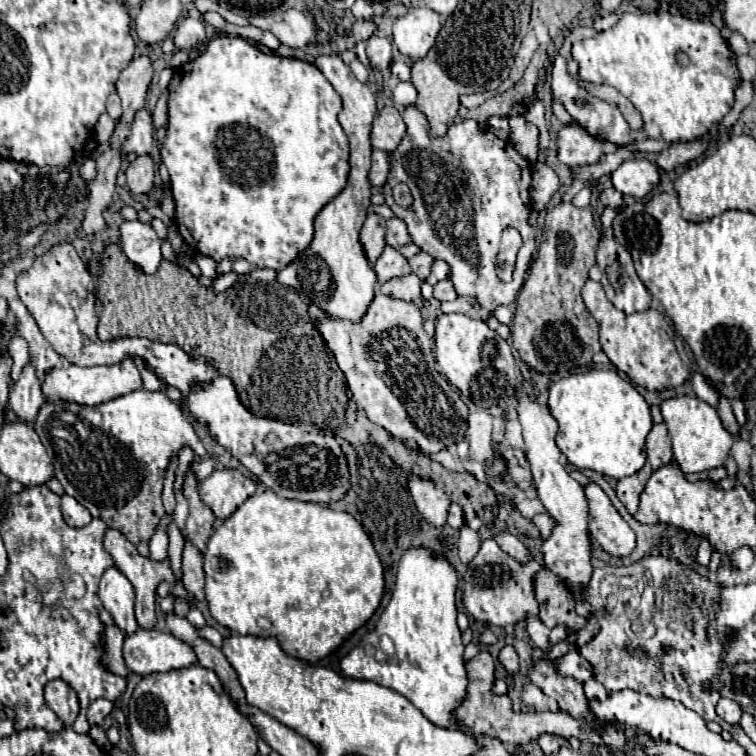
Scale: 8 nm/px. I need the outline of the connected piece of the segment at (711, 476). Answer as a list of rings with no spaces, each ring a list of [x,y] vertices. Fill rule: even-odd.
[[[715,467],[715,469],[709,469],[705,473],[697,473],[697,475],[687,475],[689,481],[697,481],[697,479],[709,479],[709,481],[721,481],[723,477],[727,477],[727,471],[725,467]]]

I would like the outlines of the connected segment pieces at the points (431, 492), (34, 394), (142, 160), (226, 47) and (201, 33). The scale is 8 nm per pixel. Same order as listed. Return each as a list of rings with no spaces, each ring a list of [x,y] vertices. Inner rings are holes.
[[[411,475],[407,479],[407,487],[409,487],[409,493],[411,493],[419,513],[425,517],[425,521],[435,527],[445,525],[447,509],[451,505],[451,499],[445,495],[445,491],[439,489],[433,481],[415,477],[415,475]]]
[[[27,365],[21,373],[21,379],[15,383],[13,391],[9,393],[9,407],[19,419],[33,423],[43,403],[45,397],[41,393],[41,381],[37,379],[35,369]]]
[[[149,155],[137,157],[125,171],[127,175],[127,189],[133,195],[149,193],[153,187],[153,175],[155,175],[155,165]]]
[[[217,35],[205,45],[205,51],[197,59],[187,61],[179,69],[175,69],[175,75],[169,81],[167,89],[169,89],[169,125],[167,125],[167,139],[163,143],[161,157],[169,169],[171,193],[175,201],[175,223],[183,241],[191,245],[197,253],[209,255],[215,261],[221,261],[225,257],[243,257],[255,267],[271,267],[275,271],[289,265],[311,243],[315,215],[347,183],[349,141],[337,121],[337,113],[341,111],[341,97],[337,95],[333,85],[317,67],[313,67],[313,63],[287,59],[279,55],[267,55],[257,45],[249,43],[243,37]]]
[[[185,17],[173,29],[173,43],[177,49],[191,49],[205,41],[205,23],[197,17]]]

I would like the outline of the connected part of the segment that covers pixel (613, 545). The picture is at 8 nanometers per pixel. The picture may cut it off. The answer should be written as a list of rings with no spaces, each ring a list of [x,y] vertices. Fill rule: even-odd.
[[[595,483],[585,487],[589,501],[589,533],[613,557],[629,557],[635,549],[635,533],[611,505],[609,497]]]

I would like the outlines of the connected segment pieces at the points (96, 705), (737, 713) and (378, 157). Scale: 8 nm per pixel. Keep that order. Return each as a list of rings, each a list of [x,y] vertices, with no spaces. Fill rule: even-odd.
[[[97,699],[89,705],[89,711],[87,711],[87,721],[89,725],[101,725],[103,719],[113,711],[113,703],[107,701],[107,699]]]
[[[719,699],[715,711],[717,711],[717,715],[719,715],[725,723],[729,723],[729,725],[737,725],[739,719],[741,719],[741,713],[743,713],[741,707],[739,707],[737,703],[733,703],[731,699]]]
[[[373,151],[371,155],[371,169],[369,169],[369,183],[373,187],[383,187],[389,175],[389,155],[385,151]]]

